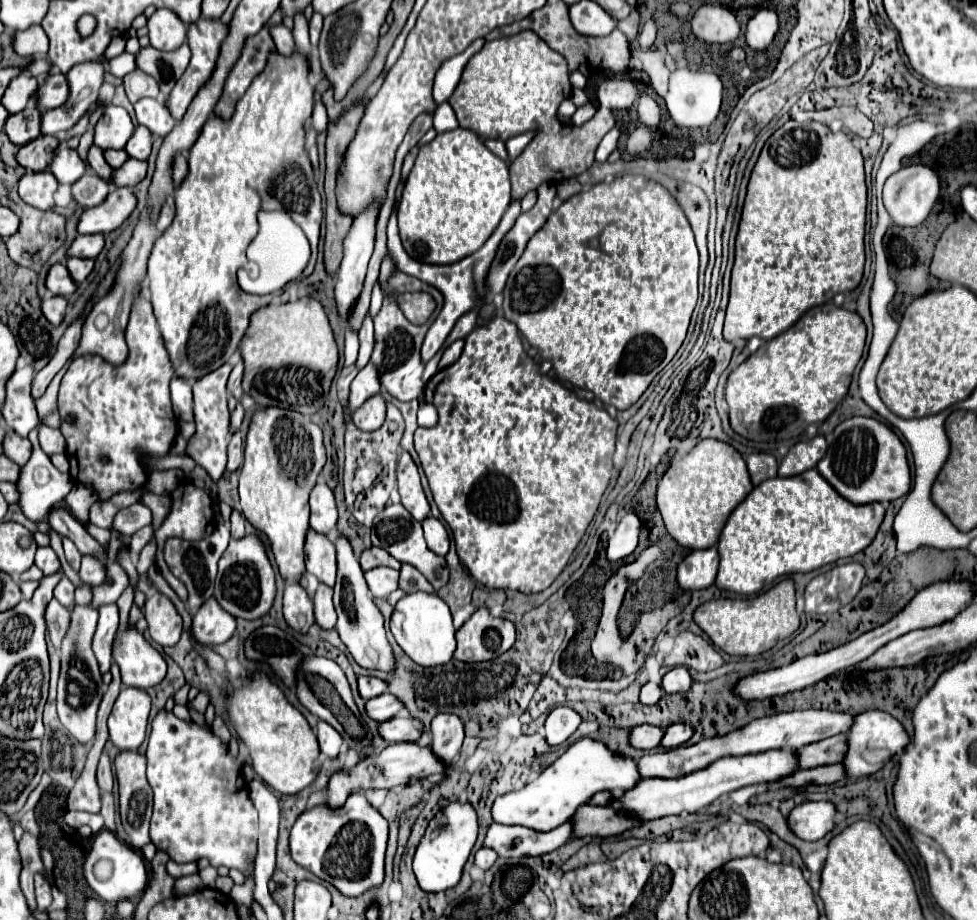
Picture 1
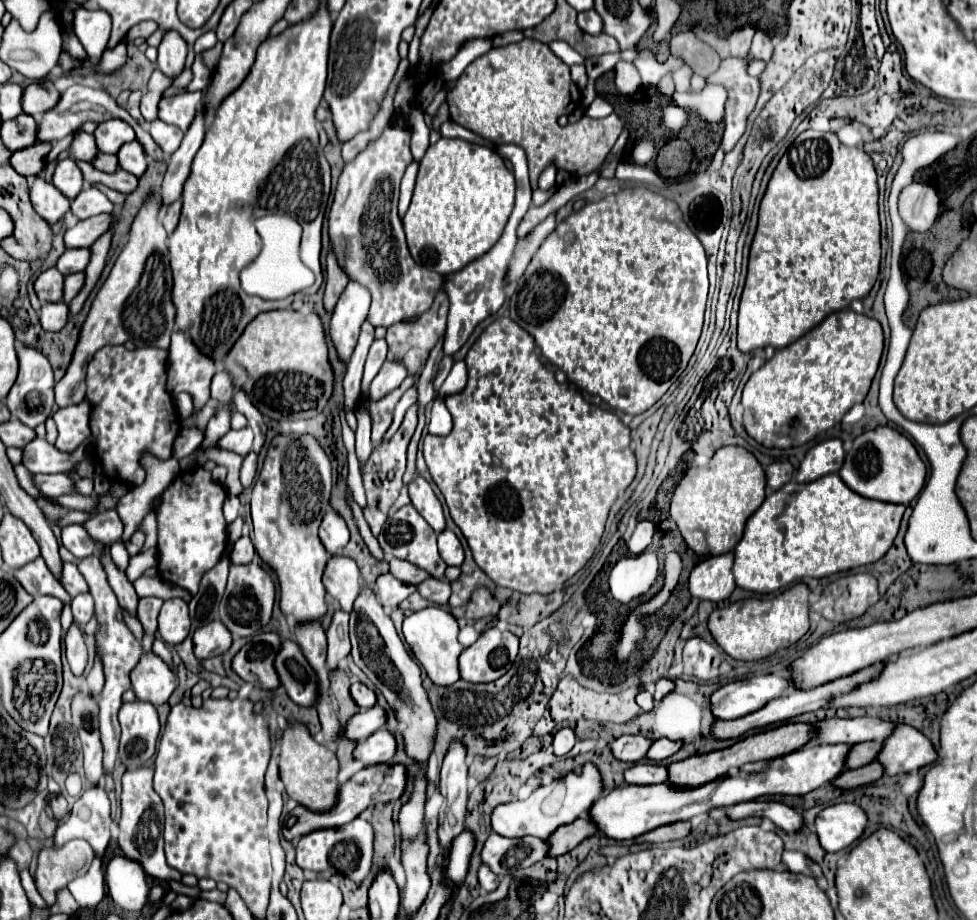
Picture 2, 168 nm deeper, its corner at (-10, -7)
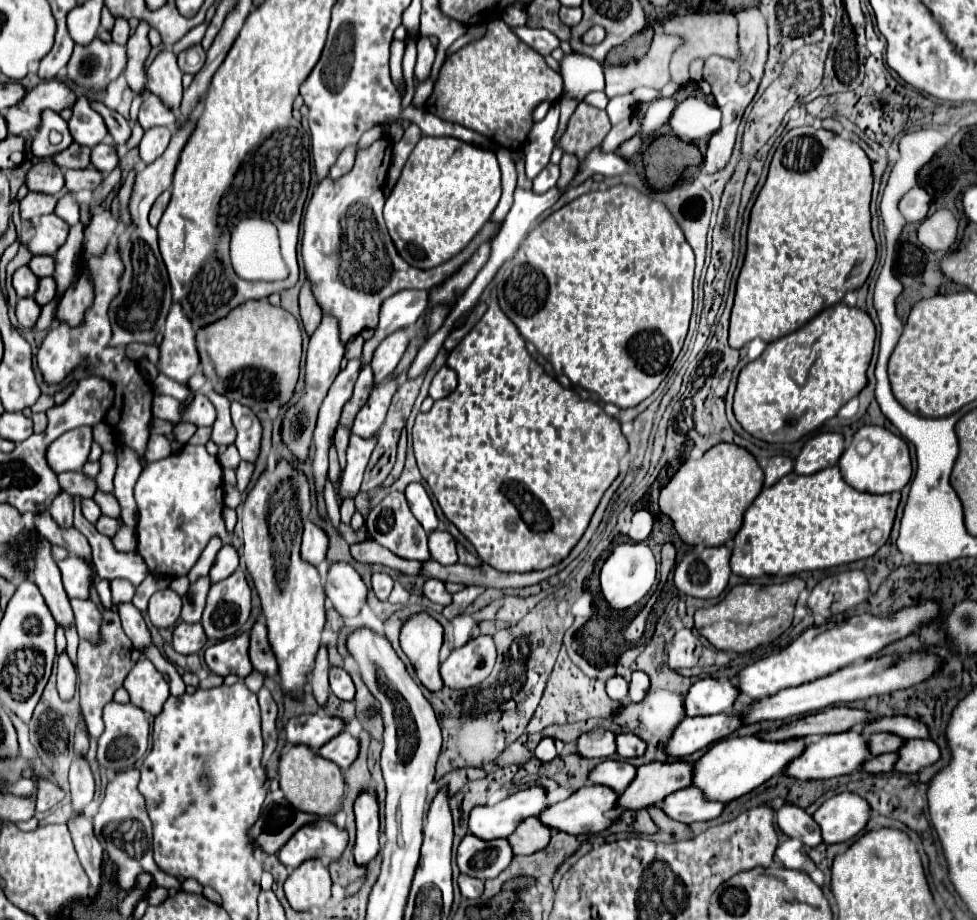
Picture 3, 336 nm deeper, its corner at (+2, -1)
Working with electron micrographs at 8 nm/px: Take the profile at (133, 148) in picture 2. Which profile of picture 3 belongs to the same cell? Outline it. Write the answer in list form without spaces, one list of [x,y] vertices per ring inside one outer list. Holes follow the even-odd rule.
[[[102,142],[96,148],[92,148],[92,166],[98,168],[100,172],[112,172],[118,164],[120,164],[120,158],[114,144]]]

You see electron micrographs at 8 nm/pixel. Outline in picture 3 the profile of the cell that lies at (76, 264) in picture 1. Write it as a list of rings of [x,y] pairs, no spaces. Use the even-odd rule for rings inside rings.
[[[48,276],[48,278],[40,278],[40,284],[38,284],[38,292],[36,292],[36,302],[40,304],[40,306],[44,306],[44,304],[48,304],[52,298],[56,296],[56,280],[52,278],[52,276]]]

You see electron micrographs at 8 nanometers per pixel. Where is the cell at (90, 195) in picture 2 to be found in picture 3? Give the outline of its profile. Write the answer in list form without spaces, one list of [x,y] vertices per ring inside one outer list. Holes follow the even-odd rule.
[[[64,192],[62,198],[56,204],[54,214],[60,216],[60,218],[64,218],[70,226],[74,226],[74,224],[80,222],[80,202],[76,202],[76,196],[74,194]]]

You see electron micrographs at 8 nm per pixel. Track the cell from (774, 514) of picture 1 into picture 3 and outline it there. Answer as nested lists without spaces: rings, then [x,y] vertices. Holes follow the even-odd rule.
[[[836,466],[824,468],[812,476],[798,476],[794,472],[786,474],[774,486],[762,488],[758,498],[746,510],[742,528],[738,530],[738,534],[734,538],[730,568],[736,576],[742,576],[742,578],[792,576],[792,574],[800,574],[800,572],[824,570],[824,568],[868,558],[888,540],[898,502],[900,502],[900,492],[876,496],[876,494],[854,490],[840,478],[840,472]],[[874,528],[882,530],[880,542],[870,540],[870,532]]]

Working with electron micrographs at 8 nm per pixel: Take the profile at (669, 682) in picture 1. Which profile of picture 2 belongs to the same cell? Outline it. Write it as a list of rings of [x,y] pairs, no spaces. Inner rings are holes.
[[[660,678],[660,680],[656,682],[654,702],[660,702],[660,700],[662,700],[662,696],[664,696],[664,694],[668,694],[668,692],[672,692],[672,690],[674,690],[674,682],[672,682],[672,680],[668,680],[668,678]]]

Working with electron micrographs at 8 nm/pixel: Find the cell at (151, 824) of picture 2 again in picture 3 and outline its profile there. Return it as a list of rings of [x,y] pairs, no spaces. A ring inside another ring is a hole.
[[[130,768],[118,772],[108,782],[100,810],[94,816],[94,834],[106,848],[108,858],[116,864],[116,882],[120,888],[130,890],[136,884],[138,874],[148,872],[154,878],[156,886],[182,890],[182,884],[174,876],[164,874],[152,858],[152,824],[146,812],[144,796],[138,792],[138,780],[140,780],[140,772],[136,768]]]

